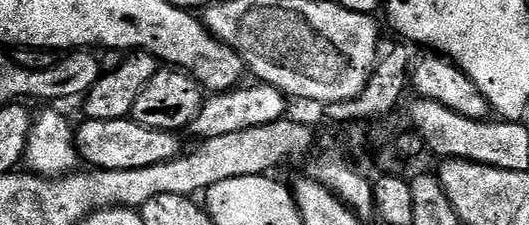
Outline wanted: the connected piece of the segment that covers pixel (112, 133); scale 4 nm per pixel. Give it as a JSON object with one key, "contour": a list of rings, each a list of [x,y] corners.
{"contour":[[[128,116],[121,120],[93,120],[87,118],[80,126],[74,127],[75,151],[79,153],[88,167],[100,170],[132,170],[149,168],[179,157],[178,133],[169,130],[154,130],[148,126],[138,126],[134,118]]]}

